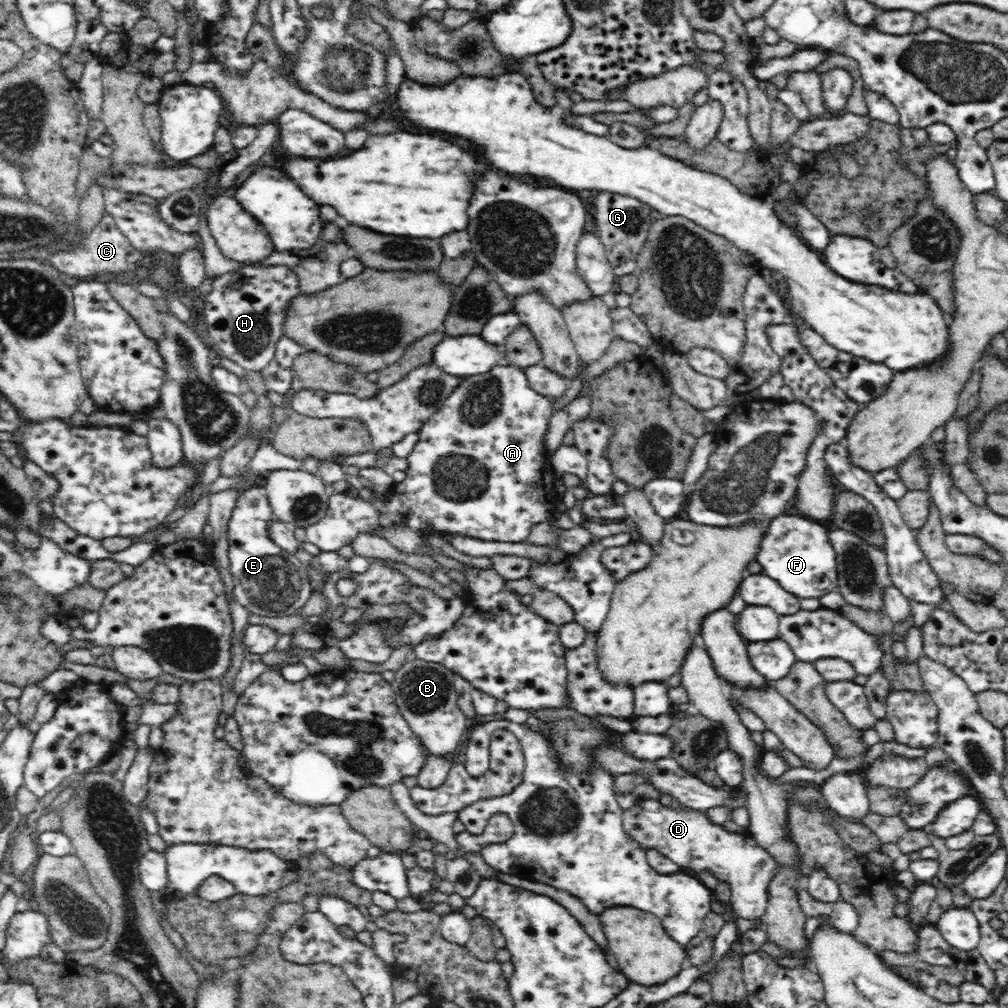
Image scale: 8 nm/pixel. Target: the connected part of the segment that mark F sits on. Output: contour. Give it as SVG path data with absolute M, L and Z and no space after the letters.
M784 514L773 518L756 558L766 576L778 580L784 590L798 598L820 598L837 590L836 551L828 542L828 530L808 518Z

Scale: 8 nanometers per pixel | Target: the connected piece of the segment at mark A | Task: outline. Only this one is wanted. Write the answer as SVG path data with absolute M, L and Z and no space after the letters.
M494 365L488 372L472 375L461 379L458 386L444 398L441 407L422 425L417 432L418 442L414 446L412 453L408 454L406 476L403 481L397 482L392 487L392 492L384 494L383 499L372 497L371 500L364 500L361 497L352 497L346 493L330 493L329 505L324 515L316 524L305 528L305 542L316 544L321 551L336 552L342 546L351 544L352 540L358 534L376 534L378 528L392 528L392 526L408 526L410 530L421 532L423 534L459 534L460 536L469 536L487 541L498 542L524 542L531 533L531 528L535 524L548 521L557 510L557 502L561 500L558 494L554 494L555 474L554 468L550 463L548 451L544 449L544 435L548 430L549 420L555 411L551 403L551 398L538 394L532 390L530 382L527 381L527 375L520 369L514 367Z

